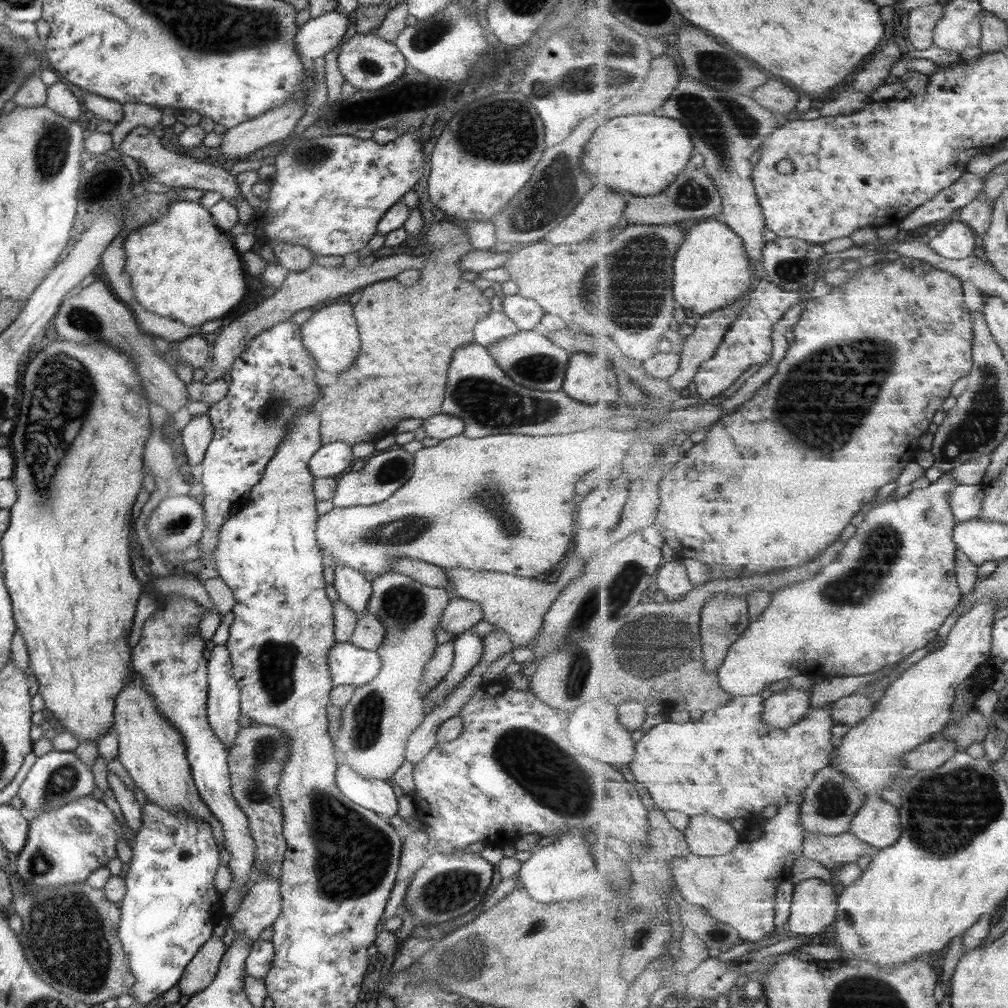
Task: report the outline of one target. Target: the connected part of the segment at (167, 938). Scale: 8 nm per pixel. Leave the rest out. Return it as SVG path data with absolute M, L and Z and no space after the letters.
M147 800L140 805L140 811L141 826L135 835L135 842L130 844L132 857L123 880L125 897L118 904L120 921L117 938L134 976L129 990L133 1003L143 1006L155 1003L157 995L177 984L185 965L203 946L203 942L211 938L213 927L223 914L222 898L213 888L215 870L219 869L222 857L210 826L195 817L166 811Z

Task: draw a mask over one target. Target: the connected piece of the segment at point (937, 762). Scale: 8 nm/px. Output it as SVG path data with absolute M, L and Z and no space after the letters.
M943 737L933 738L915 748L902 760L906 761L907 768L916 771L935 770L943 766L958 750L958 744Z

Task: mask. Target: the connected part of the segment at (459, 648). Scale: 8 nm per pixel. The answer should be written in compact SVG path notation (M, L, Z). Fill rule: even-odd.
M469 630L455 636L452 643L454 646L452 667L435 686L436 690L433 693L435 697L433 697L430 711L457 686L459 681L467 676L467 672L476 662L479 662L482 655L482 637L477 637Z

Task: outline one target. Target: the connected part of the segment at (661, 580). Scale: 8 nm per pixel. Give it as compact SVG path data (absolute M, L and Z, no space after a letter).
M680 559L664 562L655 576L654 590L664 592L668 600L681 600L693 589L694 584Z

